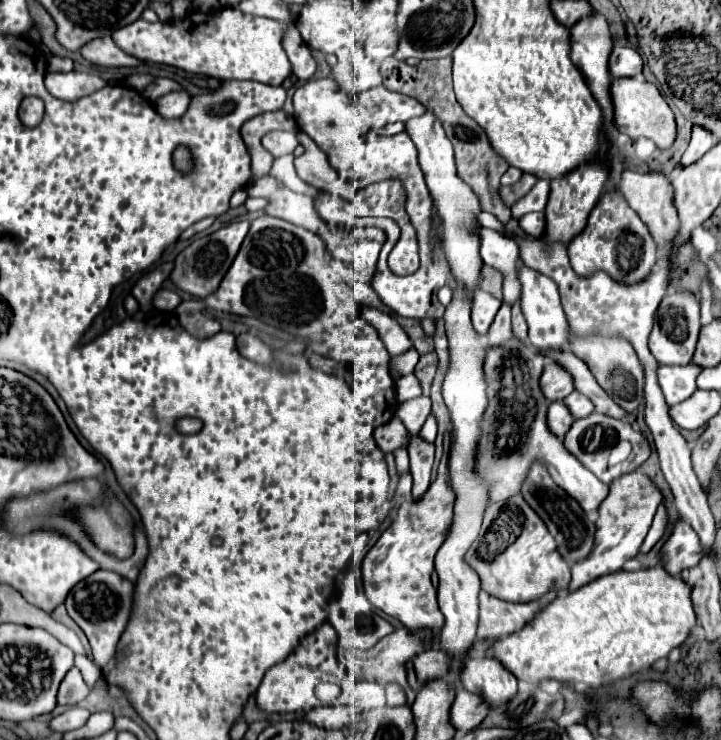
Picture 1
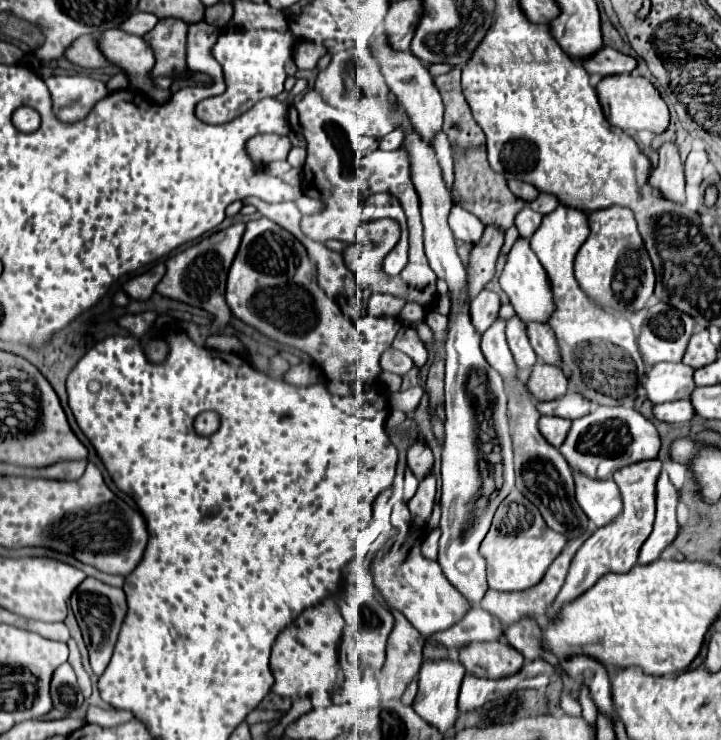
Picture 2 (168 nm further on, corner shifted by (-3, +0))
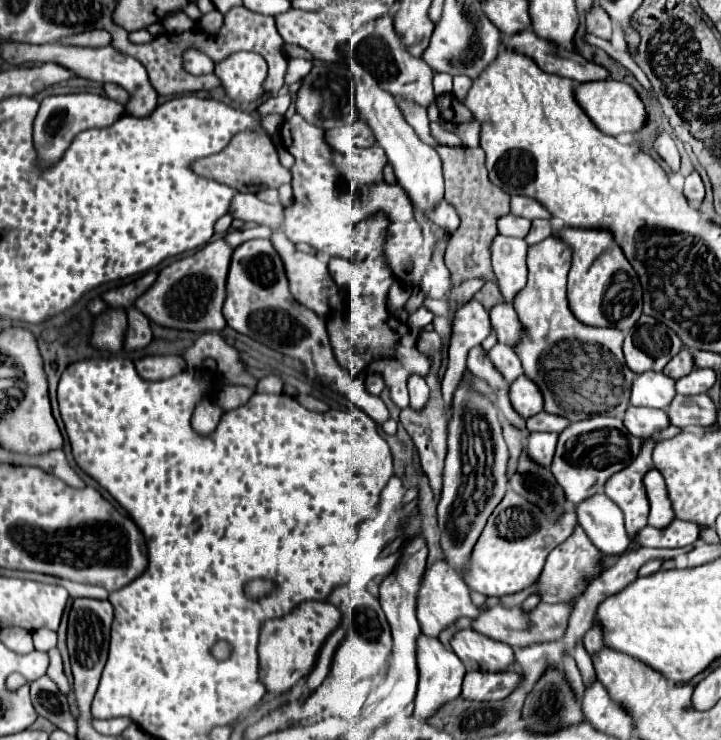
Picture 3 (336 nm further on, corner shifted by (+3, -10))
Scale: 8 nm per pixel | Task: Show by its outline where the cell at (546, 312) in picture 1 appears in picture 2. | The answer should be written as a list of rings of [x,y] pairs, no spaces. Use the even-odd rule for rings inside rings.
[[[517,239],[515,245],[509,251],[505,269],[501,273],[501,289],[509,295],[511,305],[515,307],[515,313],[523,319],[523,321],[537,321],[537,323],[547,323],[551,319],[551,315],[555,313],[555,301],[553,301],[553,289],[551,289],[551,281],[543,269],[543,265],[539,263],[537,255],[531,251],[529,241],[527,239]]]

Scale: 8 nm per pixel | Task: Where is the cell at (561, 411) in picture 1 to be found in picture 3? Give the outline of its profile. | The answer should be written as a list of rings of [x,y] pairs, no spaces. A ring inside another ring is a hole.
[[[531,433],[527,455],[541,467],[549,467],[557,443],[557,433]]]

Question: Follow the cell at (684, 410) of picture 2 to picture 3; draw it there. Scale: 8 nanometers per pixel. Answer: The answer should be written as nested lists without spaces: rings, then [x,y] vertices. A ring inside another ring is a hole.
[[[629,407],[625,411],[625,419],[623,425],[629,429],[631,435],[639,437],[639,439],[647,439],[653,433],[663,431],[665,427],[669,427],[669,419],[665,411],[657,411],[651,407]]]

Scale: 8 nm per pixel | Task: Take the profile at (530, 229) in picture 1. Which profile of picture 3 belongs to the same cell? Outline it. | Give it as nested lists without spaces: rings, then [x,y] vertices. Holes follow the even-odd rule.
[[[513,213],[503,215],[501,219],[497,219],[497,229],[501,235],[509,235],[509,237],[525,237],[529,233],[531,221],[517,217]]]

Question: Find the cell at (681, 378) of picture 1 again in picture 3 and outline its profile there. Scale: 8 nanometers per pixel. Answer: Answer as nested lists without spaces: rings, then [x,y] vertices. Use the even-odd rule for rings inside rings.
[[[641,373],[631,387],[631,405],[667,409],[675,397],[675,381],[663,373]]]

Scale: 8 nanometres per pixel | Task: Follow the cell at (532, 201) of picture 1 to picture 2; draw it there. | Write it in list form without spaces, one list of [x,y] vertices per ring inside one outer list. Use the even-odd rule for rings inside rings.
[[[539,193],[539,197],[537,197],[535,201],[531,201],[531,203],[529,203],[529,207],[531,207],[533,211],[541,213],[541,215],[551,213],[557,205],[559,205],[559,201],[557,201],[557,197],[555,197],[555,195],[551,195],[551,193]]]

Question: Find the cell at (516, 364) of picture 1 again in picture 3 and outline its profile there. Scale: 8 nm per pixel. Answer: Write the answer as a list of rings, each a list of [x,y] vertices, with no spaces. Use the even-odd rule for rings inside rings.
[[[597,493],[577,505],[579,525],[593,545],[605,555],[621,555],[629,547],[629,535],[623,525],[621,509],[605,495]]]

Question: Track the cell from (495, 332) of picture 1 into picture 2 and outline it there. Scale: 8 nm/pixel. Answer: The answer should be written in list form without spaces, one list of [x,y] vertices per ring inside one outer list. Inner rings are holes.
[[[495,319],[495,323],[483,333],[481,337],[481,349],[487,357],[487,363],[491,363],[493,369],[497,369],[505,381],[508,397],[508,414],[515,417],[513,421],[513,449],[515,449],[515,477],[517,477],[517,489],[541,511],[545,523],[565,535],[569,541],[587,535],[589,533],[589,519],[575,501],[575,487],[573,487],[573,475],[571,467],[567,465],[565,457],[545,441],[545,437],[537,429],[539,411],[535,409],[535,401],[528,398],[529,392],[526,386],[519,380],[517,365],[511,357],[511,349],[505,339],[505,319]]]

